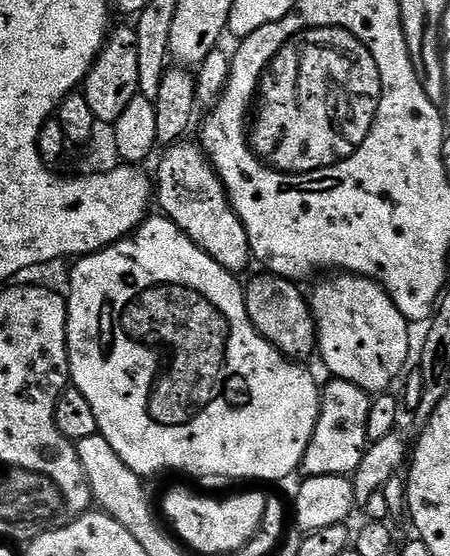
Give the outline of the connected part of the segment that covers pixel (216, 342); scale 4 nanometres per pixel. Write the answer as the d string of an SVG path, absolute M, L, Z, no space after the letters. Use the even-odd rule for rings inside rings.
M154 214L142 221L142 225L130 235L117 240L115 244L109 244L106 248L94 252L91 256L81 257L77 261L78 264L70 272L70 292L68 291L68 299L66 301L66 349L68 350L68 358L70 359L70 375L73 387L78 389L80 394L84 394L84 398L88 398L88 403L92 406L92 411L96 413L96 426L98 427L98 435L103 436L112 446L112 450L116 450L116 454L120 454L120 458L125 464L136 473L137 476L149 478L157 472L187 472L190 476L223 476L226 480L286 480L293 472L297 473L302 466L304 458L304 450L308 450L308 442L312 442L312 430L316 428L318 421L319 408L322 405L322 393L320 384L314 381L314 376L303 366L297 359L290 359L280 350L268 342L260 333L257 332L253 322L249 318L248 310L245 309L245 294L243 285L238 285L239 277L235 273L224 270L224 266L220 266L220 262L216 262L212 258L208 258L208 254L204 254L204 250L200 250L200 246L196 246L196 242L192 242L192 238L188 238L188 234L184 234L175 226L172 221L166 219L161 214Z

